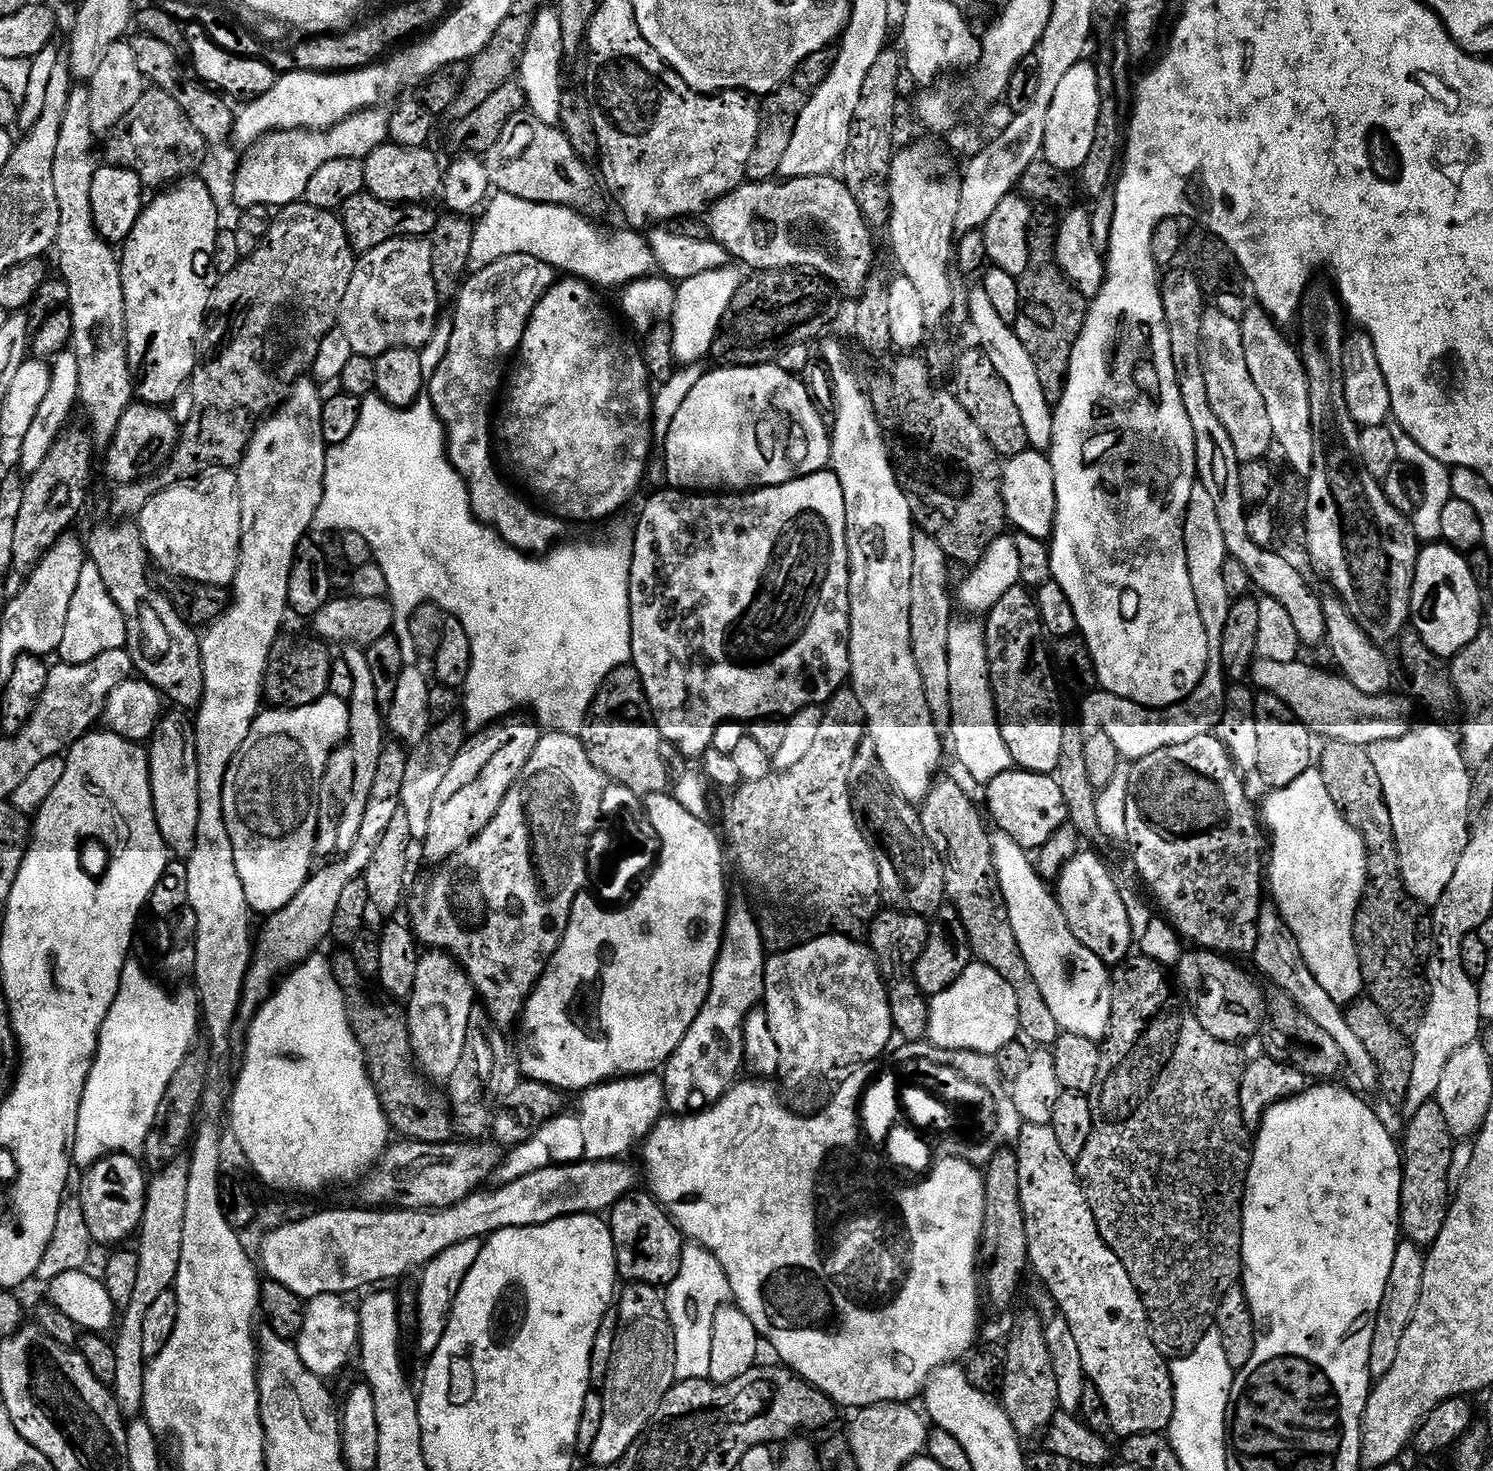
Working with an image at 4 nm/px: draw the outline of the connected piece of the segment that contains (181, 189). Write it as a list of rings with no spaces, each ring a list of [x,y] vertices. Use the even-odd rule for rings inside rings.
[[[185,178],[177,180],[175,184],[163,189],[159,194],[147,201],[146,207],[140,213],[134,230],[130,230],[127,240],[122,245],[122,255],[119,257],[120,273],[122,274],[122,290],[126,302],[126,330],[128,331],[128,361],[134,381],[134,392],[143,403],[153,406],[168,406],[175,401],[176,397],[185,391],[186,385],[191,381],[193,372],[196,371],[198,363],[198,341],[206,328],[206,317],[210,312],[212,303],[212,289],[214,287],[214,265],[212,255],[216,249],[216,239],[222,231],[220,224],[220,208],[208,189],[208,184],[201,178]]]

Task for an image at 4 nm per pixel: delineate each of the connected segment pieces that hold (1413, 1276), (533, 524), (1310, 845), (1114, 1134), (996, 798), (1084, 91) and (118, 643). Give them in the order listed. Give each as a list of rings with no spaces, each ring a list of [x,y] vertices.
[[[1401,1242],[1394,1250],[1394,1266],[1390,1266],[1390,1282],[1386,1282],[1386,1294],[1382,1294],[1382,1306],[1372,1325],[1374,1338],[1370,1342],[1370,1374],[1373,1378],[1384,1376],[1386,1370],[1390,1370],[1390,1366],[1394,1366],[1394,1358],[1398,1358],[1398,1346],[1402,1346],[1402,1334],[1406,1334],[1406,1326],[1410,1326],[1410,1322],[1414,1318],[1414,1310],[1418,1306],[1422,1294],[1424,1258],[1425,1253],[1411,1242]]]
[[[524,253],[510,254],[494,261],[481,272],[471,273],[455,301],[450,350],[446,350],[444,357],[431,369],[426,384],[426,394],[446,429],[448,459],[468,482],[472,511],[476,513],[477,520],[495,528],[511,548],[529,554],[543,554],[557,547],[566,524],[539,507],[531,508],[519,496],[521,493],[511,492],[509,481],[496,473],[494,409],[498,404],[496,391],[499,388],[501,391],[506,380],[508,359],[519,353],[533,310],[557,279],[555,268]]]
[[[1313,766],[1302,778],[1290,782],[1285,788],[1274,788],[1264,800],[1264,824],[1272,835],[1272,849],[1266,860],[1266,888],[1272,891],[1271,903],[1292,931],[1292,938],[1300,949],[1304,964],[1314,974],[1318,986],[1341,1006],[1347,1006],[1365,991],[1362,966],[1355,940],[1355,916],[1369,881],[1367,848],[1363,834],[1338,810],[1326,791],[1319,767]]]
[[[1136,954],[1125,960],[1111,973],[1112,1026],[1111,1031],[1102,1041],[1096,1087],[1090,1093],[1092,1101],[1090,1142],[1086,1142],[1086,1150],[1082,1150],[1075,1165],[1076,1175],[1080,1177],[1080,1185],[1084,1188],[1086,1202],[1094,1214],[1102,1238],[1108,1243],[1110,1250],[1118,1254],[1122,1266],[1126,1266],[1126,1274],[1130,1274],[1142,1298],[1142,1306],[1146,1310],[1148,1329],[1154,1346],[1165,1358],[1179,1358],[1196,1347],[1197,1342],[1209,1327],[1210,1321],[1216,1315],[1216,1307],[1222,1294],[1226,1294],[1226,1290],[1230,1290],[1230,1286],[1234,1286],[1241,1279],[1240,1251],[1242,1250],[1244,1186],[1248,1179],[1248,1167],[1252,1161],[1253,1141],[1250,1139],[1249,1128],[1242,1122],[1238,1102],[1240,1075],[1244,1073],[1239,1047],[1214,1038],[1214,1034],[1206,1034],[1202,1022],[1198,1022],[1193,1005],[1177,991],[1170,976],[1170,981],[1168,981],[1168,976],[1164,972],[1167,972],[1165,965],[1159,964],[1157,960],[1151,960],[1146,955]]]
[[[1013,770],[987,781],[988,812],[995,827],[1025,850],[1039,850],[1060,827],[1069,823],[1068,803],[1055,775]]]
[[[1081,62],[1074,65],[1067,71],[1066,78],[1058,84],[1058,90],[1050,104],[1042,156],[1052,167],[1067,174],[1075,173],[1086,162],[1094,128],[1100,117],[1100,87],[1096,69],[1095,63]]]
[[[85,562],[82,574],[78,574],[78,590],[74,590],[74,598],[70,598],[70,614],[66,614],[66,630],[62,633],[58,649],[59,659],[65,664],[90,662],[98,658],[98,654],[106,654],[106,650],[118,650],[127,643],[126,618],[122,618],[118,602],[110,598],[110,590],[106,590],[106,582],[102,582],[98,566]]]

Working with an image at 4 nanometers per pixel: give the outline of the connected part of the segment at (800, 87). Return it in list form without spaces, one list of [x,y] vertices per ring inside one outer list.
[[[831,51],[815,52],[813,56],[801,62],[773,92],[763,97],[760,104],[758,142],[750,154],[750,162],[746,162],[746,177],[749,181],[768,182],[779,173],[783,155],[794,136],[794,126],[798,126],[798,118],[802,110],[806,110],[812,95],[823,86],[828,71],[832,68],[833,59]]]

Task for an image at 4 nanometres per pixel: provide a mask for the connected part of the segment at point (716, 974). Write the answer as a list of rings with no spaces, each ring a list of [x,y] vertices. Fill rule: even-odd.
[[[733,899],[728,905],[728,916],[724,919],[724,940],[720,943],[720,953],[712,971],[712,981],[708,987],[706,1002],[698,1018],[694,1018],[686,1038],[682,1038],[678,1050],[674,1050],[674,1054],[662,1069],[664,1102],[669,1113],[695,1114],[701,1112],[702,1109],[721,1100],[728,1089],[737,1083],[744,1062],[744,1043],[742,1042],[744,1019],[746,1014],[750,1014],[752,1008],[761,1003],[765,963],[764,939],[760,933],[760,921],[756,919],[753,905],[743,904],[742,901]]]

